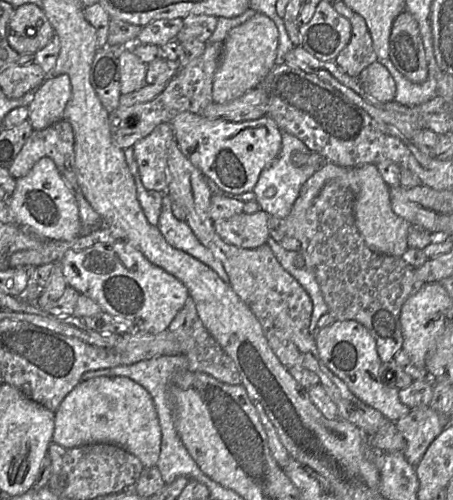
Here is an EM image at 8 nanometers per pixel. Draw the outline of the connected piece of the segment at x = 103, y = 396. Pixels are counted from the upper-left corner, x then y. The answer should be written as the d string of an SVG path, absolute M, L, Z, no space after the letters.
M94 377L81 381L54 412L52 443L63 448L111 444L136 456L144 468L156 466L161 428L149 393L126 377Z

